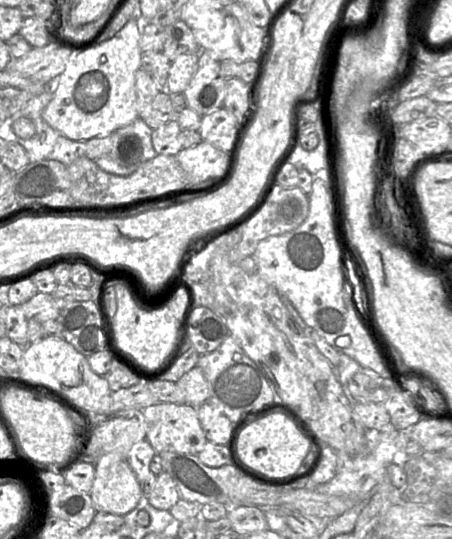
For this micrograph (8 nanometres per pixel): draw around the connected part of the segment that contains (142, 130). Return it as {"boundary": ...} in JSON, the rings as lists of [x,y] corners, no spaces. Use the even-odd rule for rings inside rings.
{"boundary":[[[137,118],[132,123],[115,130],[104,137],[77,141],[71,140],[64,135],[60,135],[49,158],[68,166],[80,157],[87,157],[94,160],[98,167],[107,173],[128,176],[132,174],[140,164],[157,155],[152,145],[152,132],[152,128],[150,128],[142,119]]]}

